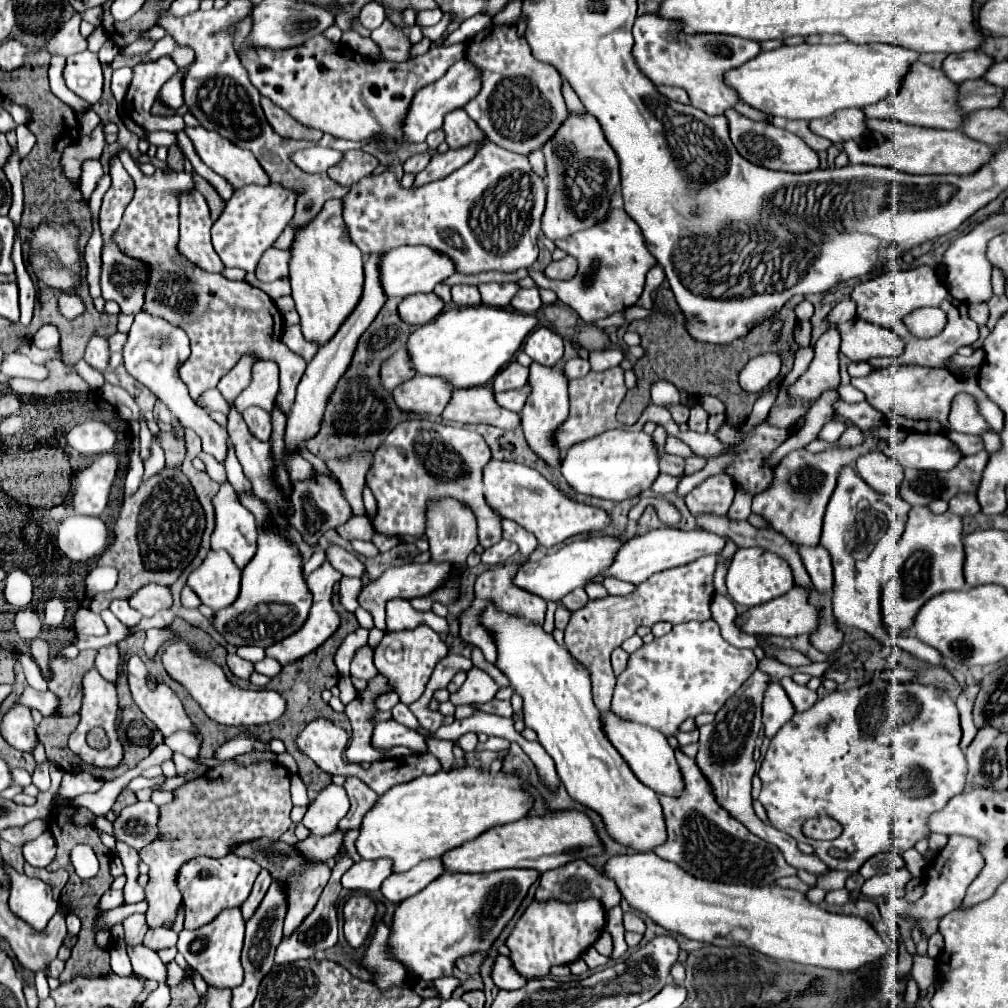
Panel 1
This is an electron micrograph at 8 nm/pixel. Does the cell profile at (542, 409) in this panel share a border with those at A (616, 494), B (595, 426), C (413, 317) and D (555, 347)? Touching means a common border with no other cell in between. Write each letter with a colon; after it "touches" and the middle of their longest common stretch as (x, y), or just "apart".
A: touches (561, 461)
B: touches (564, 420)
C: apart
D: touches (545, 365)

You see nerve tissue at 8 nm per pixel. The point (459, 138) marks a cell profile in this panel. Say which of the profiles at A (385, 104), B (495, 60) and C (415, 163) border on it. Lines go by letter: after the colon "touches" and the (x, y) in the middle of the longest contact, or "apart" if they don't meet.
A: apart
B: touches (469, 115)
C: apart

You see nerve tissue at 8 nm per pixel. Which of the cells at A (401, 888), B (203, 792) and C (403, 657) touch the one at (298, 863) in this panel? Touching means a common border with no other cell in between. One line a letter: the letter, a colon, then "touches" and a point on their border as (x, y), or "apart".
A: apart
B: touches (252, 839)
C: apart

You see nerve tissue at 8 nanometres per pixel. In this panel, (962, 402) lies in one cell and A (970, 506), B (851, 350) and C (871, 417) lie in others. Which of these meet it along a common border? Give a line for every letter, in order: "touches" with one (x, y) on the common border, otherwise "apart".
A: apart
B: apart
C: apart

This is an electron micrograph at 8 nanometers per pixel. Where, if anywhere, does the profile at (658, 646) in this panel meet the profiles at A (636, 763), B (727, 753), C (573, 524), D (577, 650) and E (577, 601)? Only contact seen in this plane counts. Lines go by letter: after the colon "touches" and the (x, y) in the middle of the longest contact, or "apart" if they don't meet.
A: touches (639, 723)
B: touches (736, 691)
C: apart
D: touches (692, 620)
E: apart

